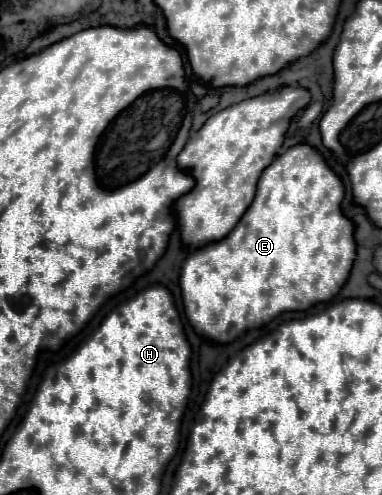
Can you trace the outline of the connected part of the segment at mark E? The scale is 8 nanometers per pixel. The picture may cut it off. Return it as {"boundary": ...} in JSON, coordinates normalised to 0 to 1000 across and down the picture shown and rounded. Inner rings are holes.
{"boundary":[[[806,291],[754,299],[681,356],[670,400],[628,440],[602,477],[508,505],[471,554],[482,630],[503,663],[571,695],[597,695],[628,675],[686,663],[728,634],[806,626],[843,606],[864,606],[901,578],[932,521],[927,457],[895,432],[890,408],[901,376],[853,335],[848,319]]]}

